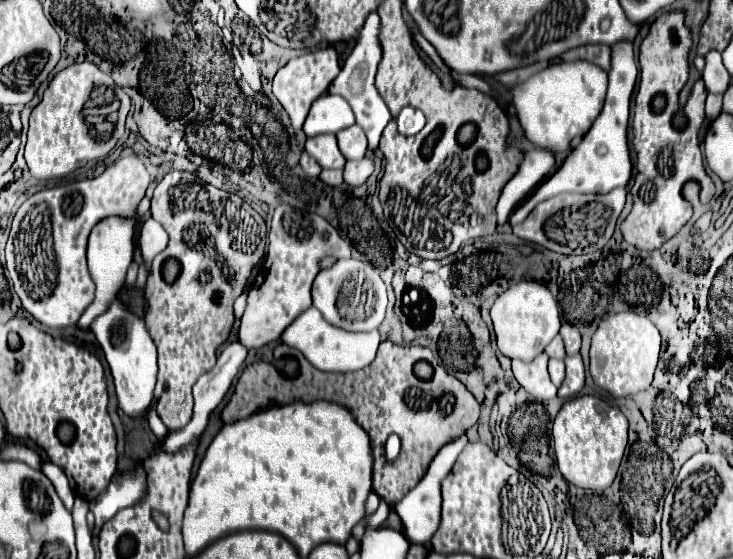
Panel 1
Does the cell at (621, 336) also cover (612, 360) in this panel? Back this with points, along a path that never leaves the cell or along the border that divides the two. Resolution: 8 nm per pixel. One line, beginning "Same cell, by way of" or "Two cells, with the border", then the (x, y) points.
Same cell, by way of (618, 357)

